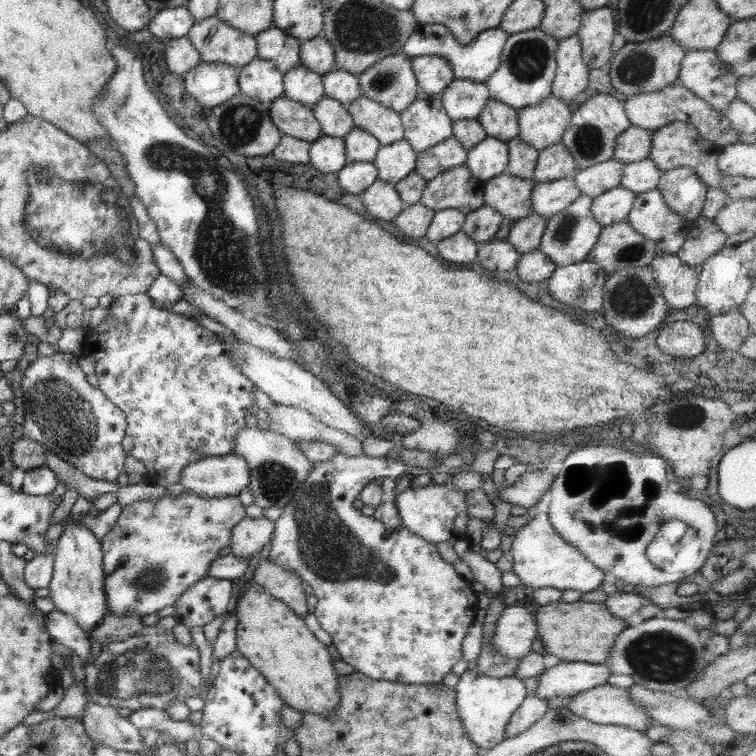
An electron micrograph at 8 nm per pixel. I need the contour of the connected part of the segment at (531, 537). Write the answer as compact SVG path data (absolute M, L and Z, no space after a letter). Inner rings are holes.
M534 512L530 519L511 536L512 573L527 590L553 588L559 591L578 590L591 592L600 588L605 573L578 552L574 546L567 544L550 525L548 516Z

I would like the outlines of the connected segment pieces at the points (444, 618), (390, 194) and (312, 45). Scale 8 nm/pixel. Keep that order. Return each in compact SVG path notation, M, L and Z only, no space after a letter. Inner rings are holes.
M337 452L329 460L314 462L311 470L309 470L309 476L299 483L298 489L282 508L279 518L274 522L274 529L265 553L276 565L297 573L302 582L312 588L312 594L317 598L316 607L312 612L316 622L331 637L332 645L335 646L341 657L340 660L353 667L354 672L363 674L365 677L373 680L397 682L405 685L436 684L441 683L443 677L450 672L457 660L462 658L461 639L465 630L474 622L477 610L476 592L466 579L455 572L450 563L446 563L439 557L435 543L427 542L420 536L402 527L387 530L382 522L375 520L372 516L363 516L361 511L353 507L353 500L358 496L358 492L370 480L376 480L379 477L396 478L396 476L404 472L406 467L396 457L388 458L383 456L373 458L365 455L348 457Z
M375 180L361 194L361 203L371 218L382 221L393 221L403 210L403 205L394 186L381 180Z
M318 35L299 42L299 64L315 74L324 75L333 70L333 47L323 36Z

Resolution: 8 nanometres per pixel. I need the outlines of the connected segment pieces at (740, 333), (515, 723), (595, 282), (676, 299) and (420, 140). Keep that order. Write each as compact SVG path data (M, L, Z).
M737 311L708 317L708 324L713 340L721 348L731 352L736 352L740 344L745 340L745 337L750 334L747 321Z
M528 695L505 724L505 739L517 736L531 727L546 713L547 702Z
M583 260L563 267L556 267L548 278L550 297L585 312L602 308L603 285L607 275L594 262Z
M662 253L655 255L649 267L668 308L684 310L696 302L697 269L687 266L675 255Z
M437 98L415 99L398 115L404 128L404 139L415 153L423 152L452 136L452 120Z

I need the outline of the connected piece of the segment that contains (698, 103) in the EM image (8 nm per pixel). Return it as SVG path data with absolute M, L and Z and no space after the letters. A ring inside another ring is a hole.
M670 83L657 92L633 95L628 97L623 105L625 116L630 124L643 130L654 131L670 122L681 121L693 125L701 138L718 147L737 143L737 132L723 114L713 110L696 94L678 83Z

